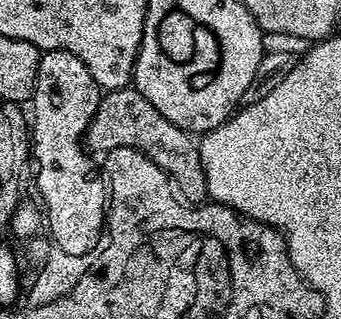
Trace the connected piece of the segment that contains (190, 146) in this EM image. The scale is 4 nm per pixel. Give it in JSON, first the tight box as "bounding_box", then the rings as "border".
{"bounding_box":[85,86,208,206],"border":[[[133,86],[104,91],[93,118],[87,123],[85,144],[92,153],[106,154],[118,148],[132,148],[145,154],[162,172],[172,177],[174,183],[187,191],[186,199],[198,206],[208,199],[207,174],[203,169],[196,137],[185,128],[178,128],[165,118]]]}

